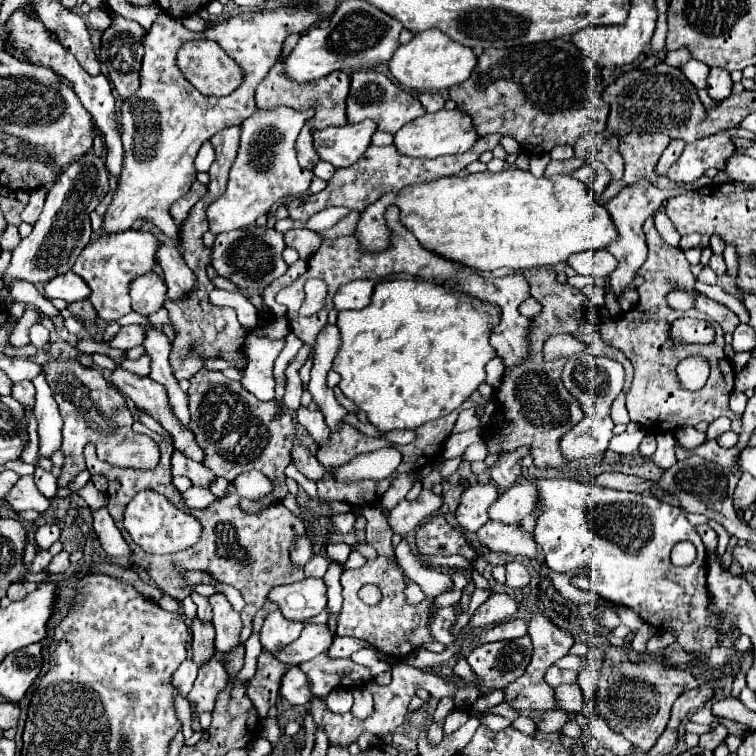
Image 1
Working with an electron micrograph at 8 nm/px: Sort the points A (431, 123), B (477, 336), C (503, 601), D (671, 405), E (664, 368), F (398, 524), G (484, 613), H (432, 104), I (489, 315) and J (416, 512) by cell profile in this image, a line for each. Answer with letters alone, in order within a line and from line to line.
A
B I
C G
D E
F J
H

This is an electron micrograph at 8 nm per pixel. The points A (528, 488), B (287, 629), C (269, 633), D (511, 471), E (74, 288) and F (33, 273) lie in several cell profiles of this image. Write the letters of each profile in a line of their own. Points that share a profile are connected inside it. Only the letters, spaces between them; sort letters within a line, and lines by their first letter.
A
B C
D
E
F

